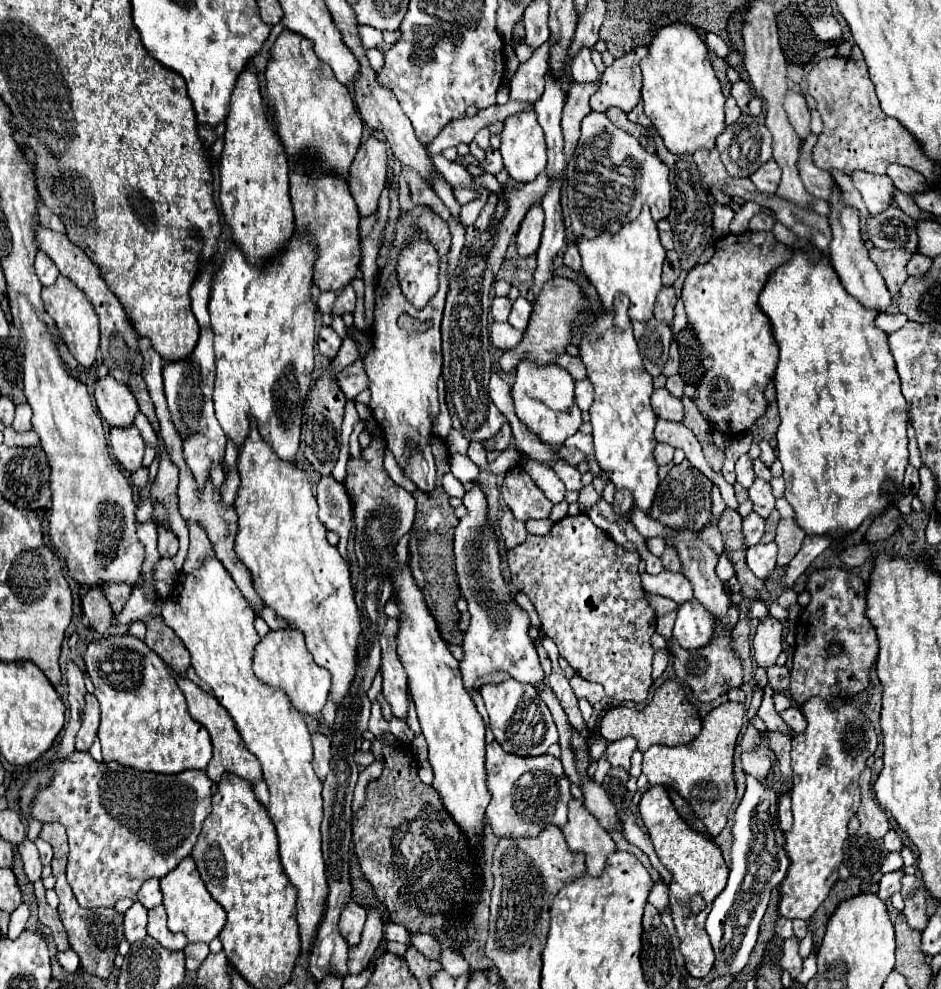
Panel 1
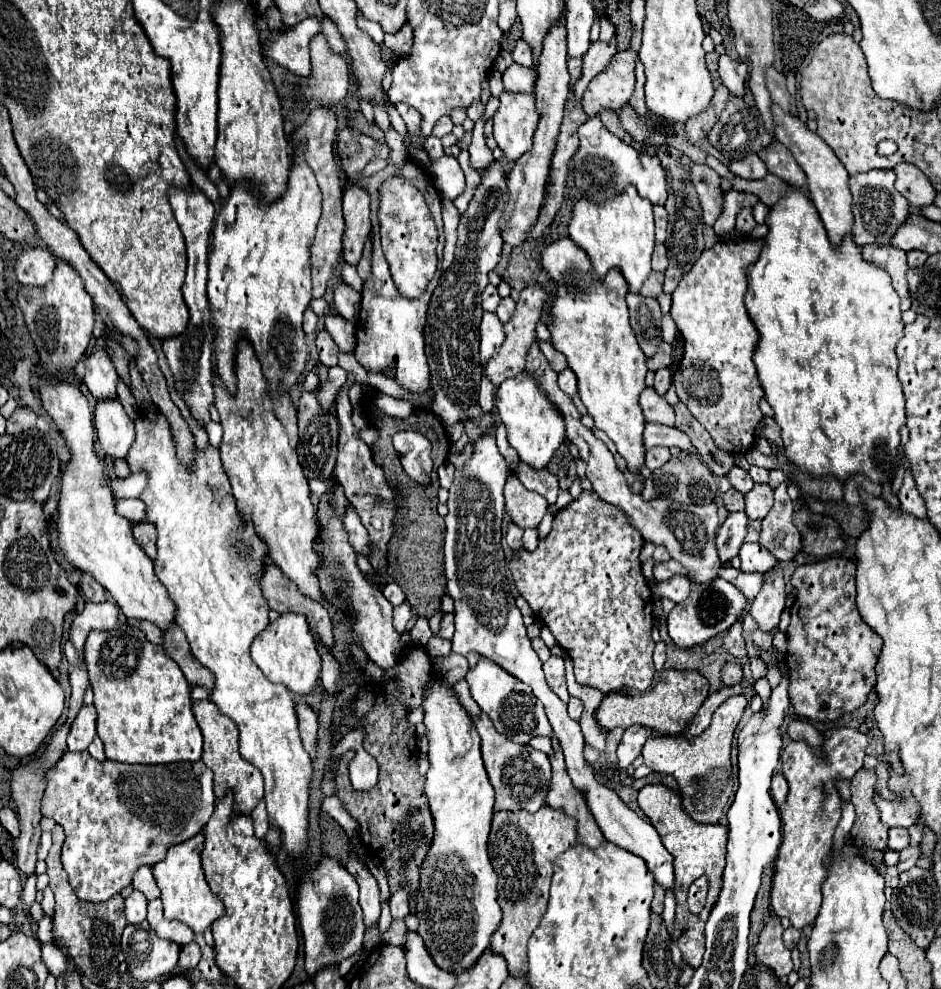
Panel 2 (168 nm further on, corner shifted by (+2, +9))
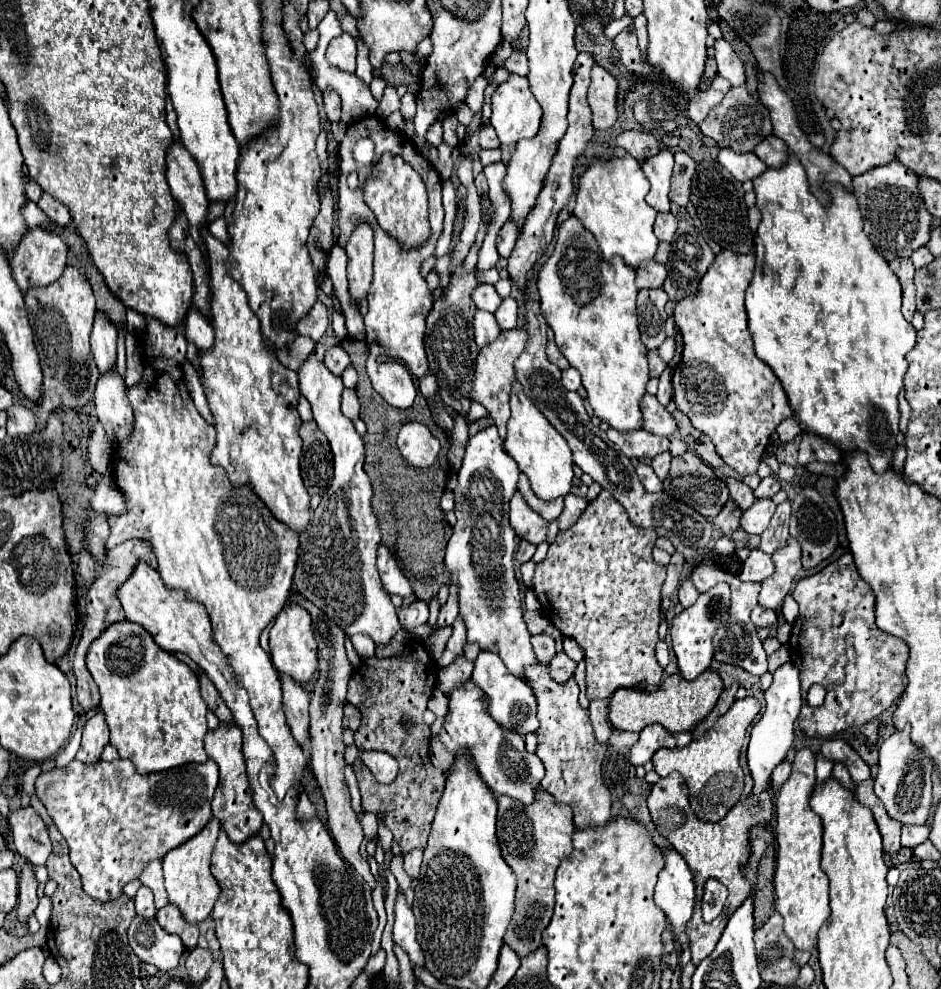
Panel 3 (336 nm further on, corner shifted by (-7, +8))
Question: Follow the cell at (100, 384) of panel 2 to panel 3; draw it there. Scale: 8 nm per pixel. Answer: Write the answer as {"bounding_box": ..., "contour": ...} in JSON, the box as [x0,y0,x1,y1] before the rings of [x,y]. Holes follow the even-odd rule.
{"bounding_box":[91,312,117,372],"contour":[[[97,312],[93,332],[91,332],[91,354],[99,366],[99,372],[107,372],[113,368],[117,358],[117,328],[103,312]]]}

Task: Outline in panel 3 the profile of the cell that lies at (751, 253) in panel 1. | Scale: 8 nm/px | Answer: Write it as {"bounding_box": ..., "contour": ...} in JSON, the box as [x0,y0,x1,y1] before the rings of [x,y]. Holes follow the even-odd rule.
{"bounding_box":[671,250,795,476],"contour":[[[725,250],[717,254],[701,278],[697,294],[683,298],[675,306],[675,324],[683,338],[683,358],[671,378],[673,402],[697,430],[713,440],[717,454],[739,476],[757,472],[769,436],[785,418],[795,418],[775,372],[753,352],[745,312],[745,290],[753,270],[753,254],[741,256]]]}

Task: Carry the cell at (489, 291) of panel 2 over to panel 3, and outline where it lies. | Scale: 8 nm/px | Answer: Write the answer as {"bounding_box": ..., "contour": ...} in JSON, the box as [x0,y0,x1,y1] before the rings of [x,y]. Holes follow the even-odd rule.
{"bounding_box":[473,284,501,312],"contour":[[[479,284],[473,290],[473,300],[479,310],[487,310],[487,312],[495,312],[497,306],[501,304],[501,298],[491,284]]]}

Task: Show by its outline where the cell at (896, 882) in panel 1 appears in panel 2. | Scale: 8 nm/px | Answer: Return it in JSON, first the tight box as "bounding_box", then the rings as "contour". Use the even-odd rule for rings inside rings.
{"bounding_box":[896,847,920,873],"contour":[[[906,847],[906,849],[902,849],[900,851],[900,859],[896,863],[896,869],[902,873],[902,871],[914,867],[918,857],[920,857],[920,847]]]}

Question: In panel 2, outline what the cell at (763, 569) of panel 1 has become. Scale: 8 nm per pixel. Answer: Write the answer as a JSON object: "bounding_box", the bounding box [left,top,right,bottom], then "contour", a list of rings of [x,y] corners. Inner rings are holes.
{"bounding_box":[740,543,778,573],"contour":[[[744,543],[740,547],[740,559],[742,571],[758,571],[758,573],[766,573],[778,563],[778,559],[770,551],[764,551],[760,543]]]}

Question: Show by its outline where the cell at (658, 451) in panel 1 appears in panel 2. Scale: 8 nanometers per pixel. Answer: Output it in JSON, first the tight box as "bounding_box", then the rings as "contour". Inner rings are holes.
{"bounding_box":[646,447,670,471],"contour":[[[650,447],[646,451],[646,467],[652,471],[662,467],[668,459],[670,459],[670,451],[666,447]]]}

